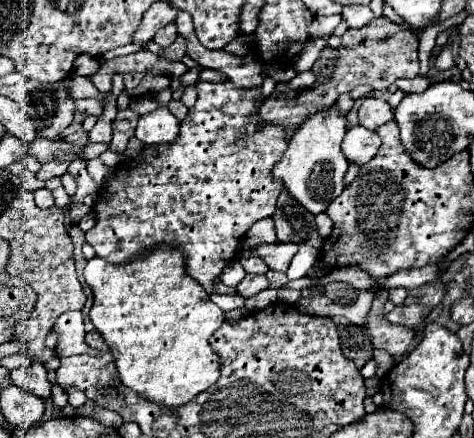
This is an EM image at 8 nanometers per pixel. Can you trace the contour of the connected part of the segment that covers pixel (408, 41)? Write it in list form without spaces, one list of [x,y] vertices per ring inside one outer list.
[[[385,16],[371,20],[363,28],[349,28],[341,36],[339,60],[333,72],[337,78],[337,96],[343,92],[351,92],[357,86],[373,86],[375,90],[387,90],[399,78],[415,78],[419,74],[417,48],[417,34],[401,24],[391,22]]]

